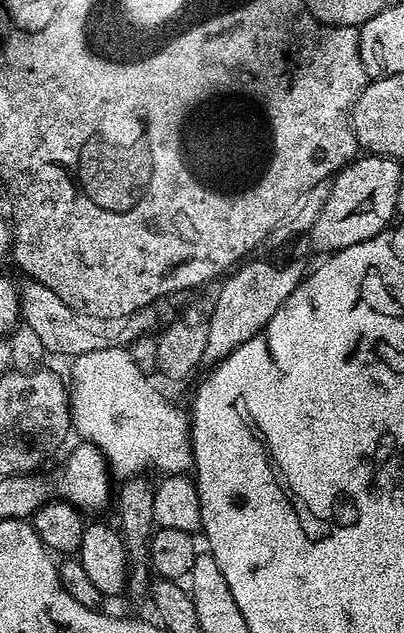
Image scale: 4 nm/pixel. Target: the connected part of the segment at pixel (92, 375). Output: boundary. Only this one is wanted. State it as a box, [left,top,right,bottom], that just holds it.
[69,347,194,478]

